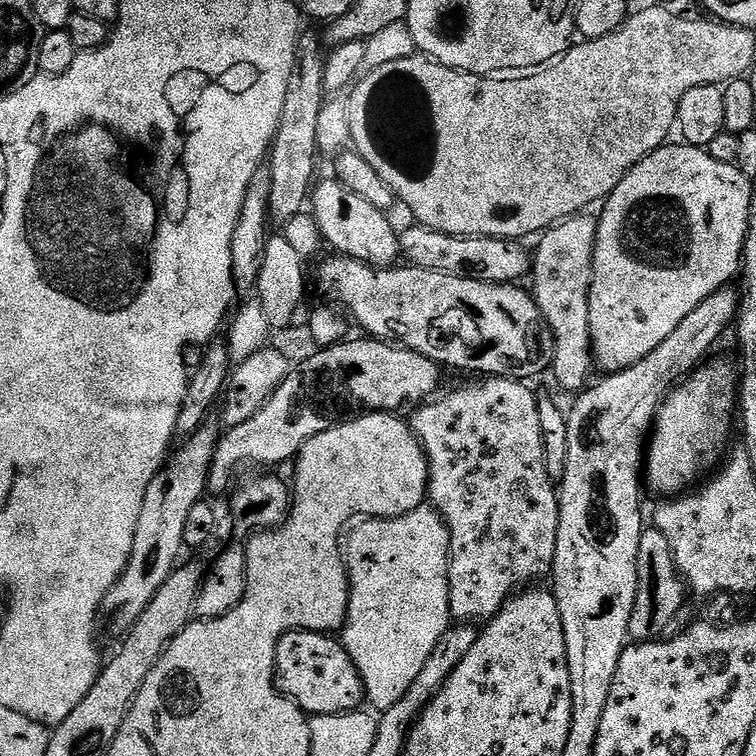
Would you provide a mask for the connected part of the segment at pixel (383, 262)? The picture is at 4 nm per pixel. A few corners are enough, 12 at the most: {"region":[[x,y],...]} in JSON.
{"region":[[335,178],[310,193],[323,243],[372,268],[402,256],[385,212]]}

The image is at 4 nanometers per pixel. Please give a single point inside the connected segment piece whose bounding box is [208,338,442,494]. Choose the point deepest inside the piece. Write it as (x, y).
(369, 371)

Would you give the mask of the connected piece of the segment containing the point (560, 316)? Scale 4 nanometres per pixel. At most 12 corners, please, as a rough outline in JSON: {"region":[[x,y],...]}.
{"region":[[577,214],[534,248],[532,299],[571,394],[594,372],[588,336],[597,217]]}

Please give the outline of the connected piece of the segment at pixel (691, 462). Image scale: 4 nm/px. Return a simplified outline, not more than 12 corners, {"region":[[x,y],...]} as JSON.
{"region":[[701,366],[665,396],[647,487],[676,498],[729,451],[738,372]]}

